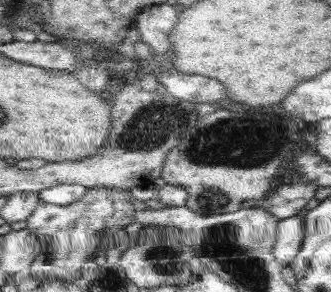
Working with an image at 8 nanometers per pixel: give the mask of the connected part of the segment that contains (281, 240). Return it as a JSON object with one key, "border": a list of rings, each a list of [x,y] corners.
{"border":[[[302,213],[277,222],[277,235],[272,248],[272,255],[281,268],[290,266],[304,238]]]}

